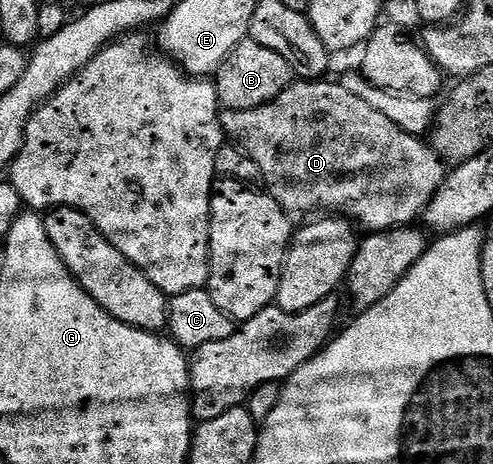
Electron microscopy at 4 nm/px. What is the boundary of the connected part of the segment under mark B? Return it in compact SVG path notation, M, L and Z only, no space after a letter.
M244 38L230 56L216 71L214 75L214 85L216 95L224 110L249 110L258 108L262 104L270 104L286 88L290 88L294 81L294 75L290 64L286 64L283 56L278 56L274 48L262 48L252 38Z

